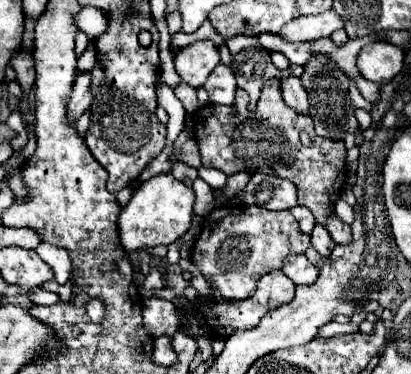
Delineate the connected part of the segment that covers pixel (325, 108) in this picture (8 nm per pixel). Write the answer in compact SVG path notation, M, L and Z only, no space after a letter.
M312 53L310 61L304 65L302 87L308 93L308 101L310 101L308 115L314 121L316 135L332 139L332 141L342 141L346 133L354 135L358 131L358 121L354 117L356 107L352 105L352 101L348 97L350 79L326 53Z

